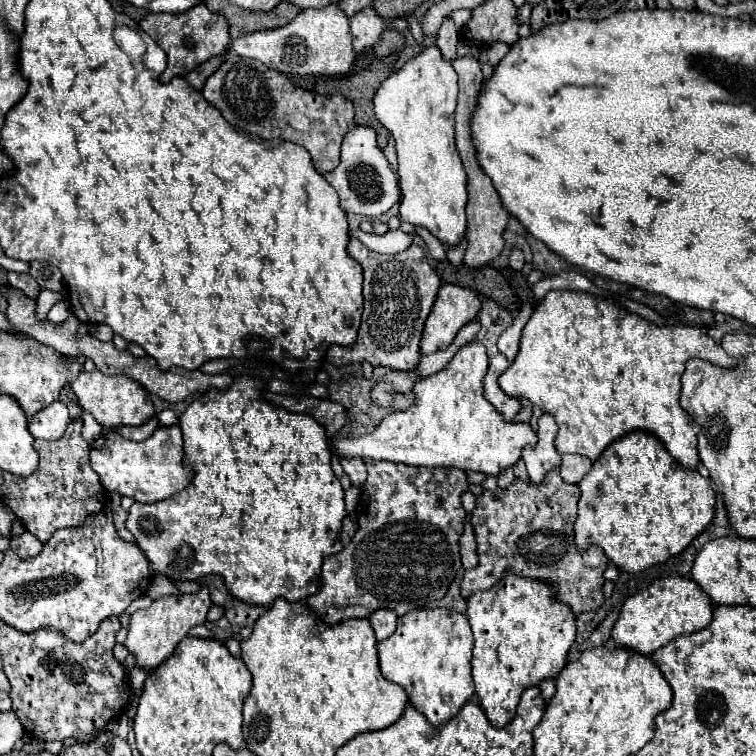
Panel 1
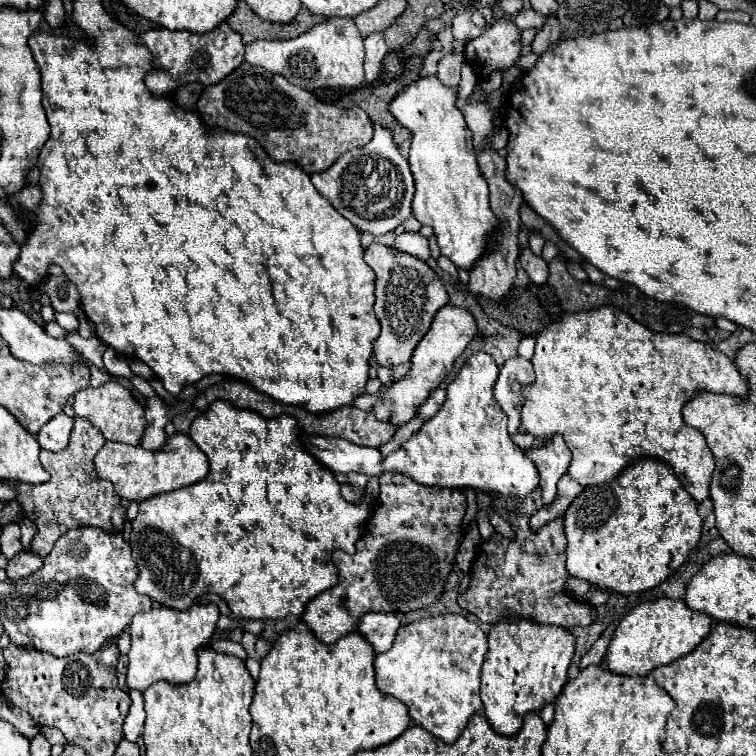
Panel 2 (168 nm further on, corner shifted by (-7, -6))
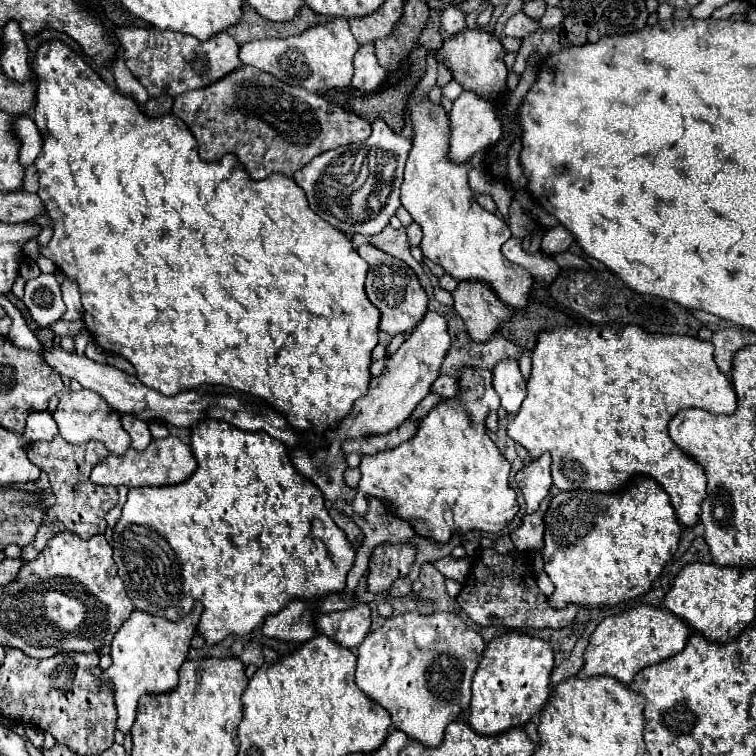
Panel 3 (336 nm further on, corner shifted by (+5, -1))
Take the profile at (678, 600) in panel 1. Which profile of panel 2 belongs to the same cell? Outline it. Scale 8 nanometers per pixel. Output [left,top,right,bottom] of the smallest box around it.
[608,599,712,675]

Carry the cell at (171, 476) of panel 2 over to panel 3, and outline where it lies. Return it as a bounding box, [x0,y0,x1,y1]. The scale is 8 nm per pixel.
[90,436,196,488]

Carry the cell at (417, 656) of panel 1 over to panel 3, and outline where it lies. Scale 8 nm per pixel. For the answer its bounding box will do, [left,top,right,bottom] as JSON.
[356,612,486,748]

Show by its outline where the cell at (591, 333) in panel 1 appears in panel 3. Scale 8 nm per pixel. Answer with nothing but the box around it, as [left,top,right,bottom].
[508,326,736,526]

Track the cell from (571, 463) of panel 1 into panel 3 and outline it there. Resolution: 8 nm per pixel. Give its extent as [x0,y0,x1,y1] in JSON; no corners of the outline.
[510,494,554,552]

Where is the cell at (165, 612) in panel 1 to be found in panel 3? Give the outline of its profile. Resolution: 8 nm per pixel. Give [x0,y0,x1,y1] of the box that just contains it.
[100,602,202,734]

